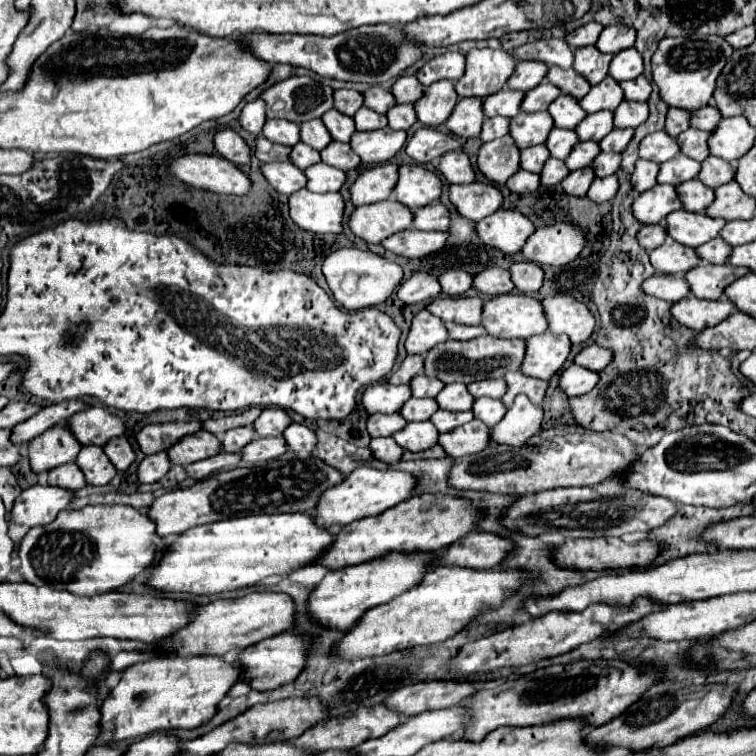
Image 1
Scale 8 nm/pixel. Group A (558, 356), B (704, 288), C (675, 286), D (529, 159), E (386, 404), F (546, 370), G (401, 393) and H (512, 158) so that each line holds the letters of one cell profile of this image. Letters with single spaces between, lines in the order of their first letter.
A F
B
C
D
E G
H

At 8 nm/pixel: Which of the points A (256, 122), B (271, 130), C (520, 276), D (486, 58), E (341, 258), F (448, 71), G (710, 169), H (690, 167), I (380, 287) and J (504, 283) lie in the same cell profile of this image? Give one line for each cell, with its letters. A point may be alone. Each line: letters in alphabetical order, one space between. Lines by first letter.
A
B
C
D
E I
F
G
H
J

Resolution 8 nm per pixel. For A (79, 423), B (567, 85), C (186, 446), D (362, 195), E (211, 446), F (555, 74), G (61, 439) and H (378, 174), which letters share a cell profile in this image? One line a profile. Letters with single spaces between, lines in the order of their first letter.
A
B F
C E
D H
G

